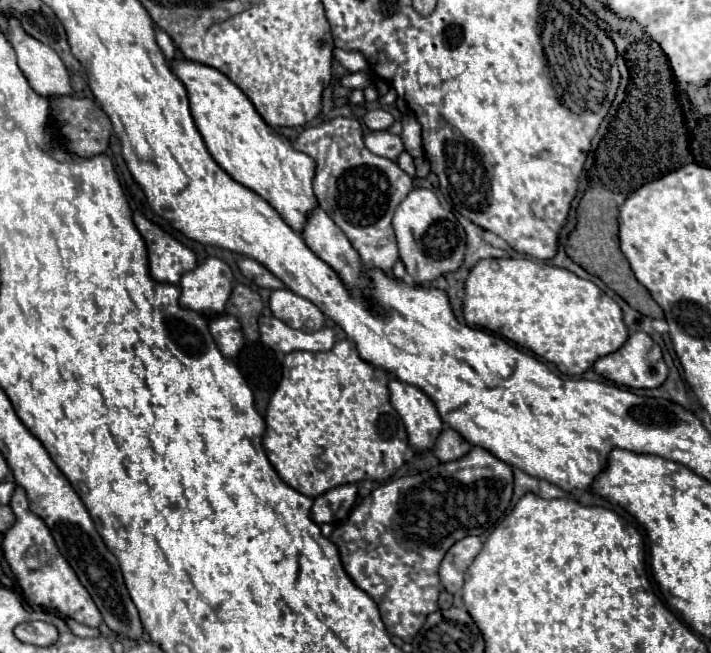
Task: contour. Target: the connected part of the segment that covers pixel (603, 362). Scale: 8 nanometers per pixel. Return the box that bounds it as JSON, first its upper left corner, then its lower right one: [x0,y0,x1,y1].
[594,332,668,388]

